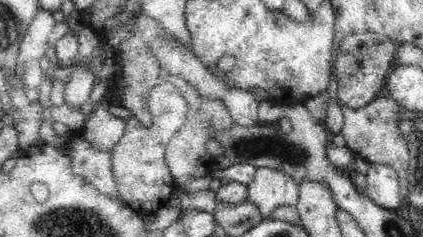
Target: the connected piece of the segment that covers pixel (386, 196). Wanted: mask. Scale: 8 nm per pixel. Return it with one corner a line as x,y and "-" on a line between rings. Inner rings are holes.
370,164
366,172
366,196
376,206
384,206
388,210
396,210
404,200
400,194
400,178
392,166
386,164

